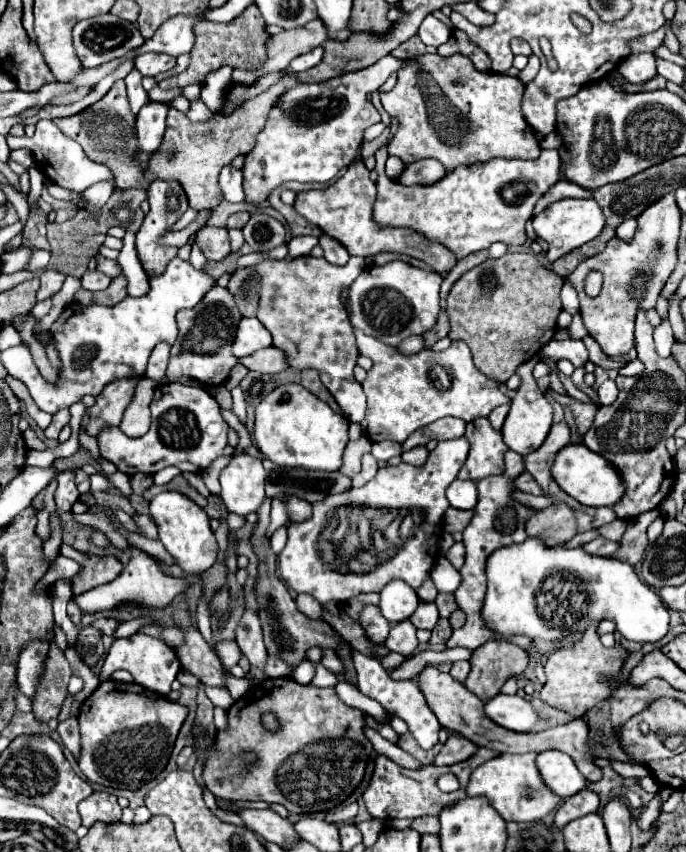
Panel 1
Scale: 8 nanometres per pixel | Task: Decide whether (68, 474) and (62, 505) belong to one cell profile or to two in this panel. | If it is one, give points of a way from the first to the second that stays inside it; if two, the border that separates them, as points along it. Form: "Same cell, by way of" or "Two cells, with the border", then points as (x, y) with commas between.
Same cell, by way of (64, 488)

